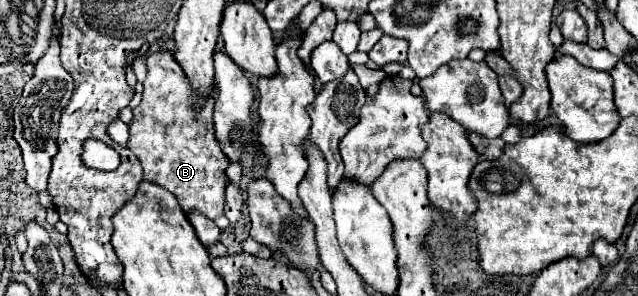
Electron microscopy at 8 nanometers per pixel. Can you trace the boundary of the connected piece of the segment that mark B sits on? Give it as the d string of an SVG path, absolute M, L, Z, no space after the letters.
M152 53L146 63L148 75L142 83L142 101L134 109L134 119L128 125L128 149L140 159L144 181L168 189L184 211L198 209L210 219L216 219L224 213L224 187L228 181L224 171L230 161L220 151L220 143L214 137L212 99L206 101L202 111L192 111L192 87L172 53Z

